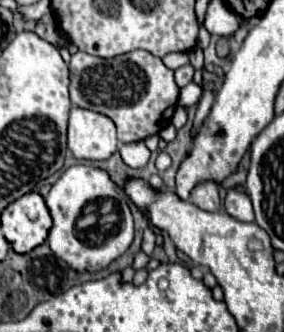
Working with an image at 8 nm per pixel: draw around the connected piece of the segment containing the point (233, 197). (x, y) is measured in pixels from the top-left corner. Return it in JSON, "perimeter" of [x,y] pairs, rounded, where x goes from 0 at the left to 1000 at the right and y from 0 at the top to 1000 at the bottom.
{"perimeter":[[[799,572],[799,590],[792,590],[792,633],[806,651],[849,663],[849,669],[891,669],[898,651],[891,651],[891,620],[877,590],[856,584],[856,578],[835,578],[835,572]]]}

